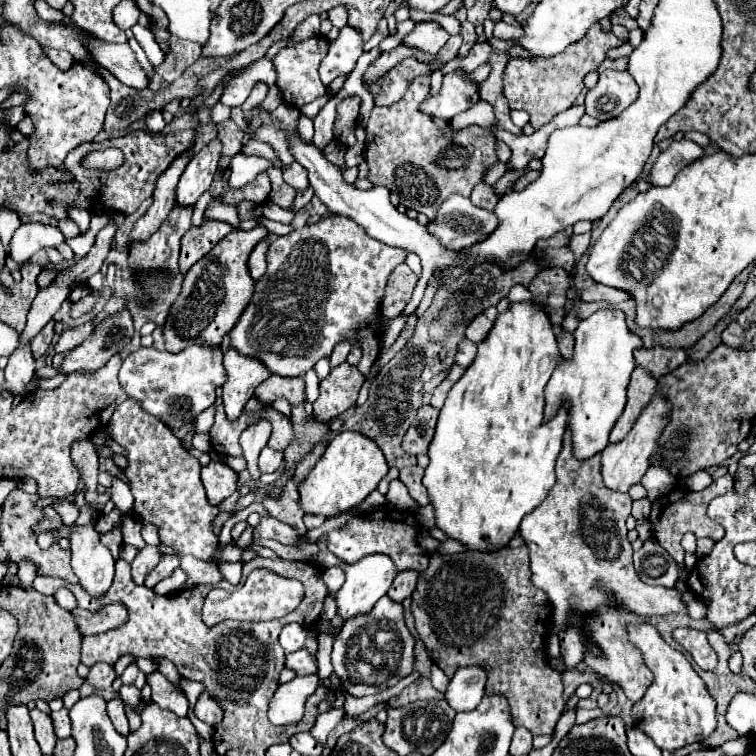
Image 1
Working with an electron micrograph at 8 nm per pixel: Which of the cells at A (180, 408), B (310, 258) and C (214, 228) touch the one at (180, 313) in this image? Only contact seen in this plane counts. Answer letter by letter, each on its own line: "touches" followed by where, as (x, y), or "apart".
A: touches (190, 346)
B: touches (244, 306)
C: touches (208, 252)

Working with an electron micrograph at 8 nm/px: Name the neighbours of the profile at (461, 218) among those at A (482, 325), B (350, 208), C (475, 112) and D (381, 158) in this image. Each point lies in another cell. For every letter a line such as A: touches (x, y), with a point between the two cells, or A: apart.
A: apart
B: touches (442, 241)
C: apart
D: touches (445, 201)

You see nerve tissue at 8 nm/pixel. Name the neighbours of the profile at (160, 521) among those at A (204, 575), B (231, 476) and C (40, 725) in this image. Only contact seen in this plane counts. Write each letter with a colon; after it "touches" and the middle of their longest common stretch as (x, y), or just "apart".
A: touches (195, 556)
B: touches (204, 489)
C: apart

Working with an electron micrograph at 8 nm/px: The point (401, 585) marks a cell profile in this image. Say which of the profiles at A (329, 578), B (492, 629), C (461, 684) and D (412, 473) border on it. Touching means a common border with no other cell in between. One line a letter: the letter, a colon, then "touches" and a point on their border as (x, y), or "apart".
A: apart
B: touches (416, 583)
C: apart
D: apart

